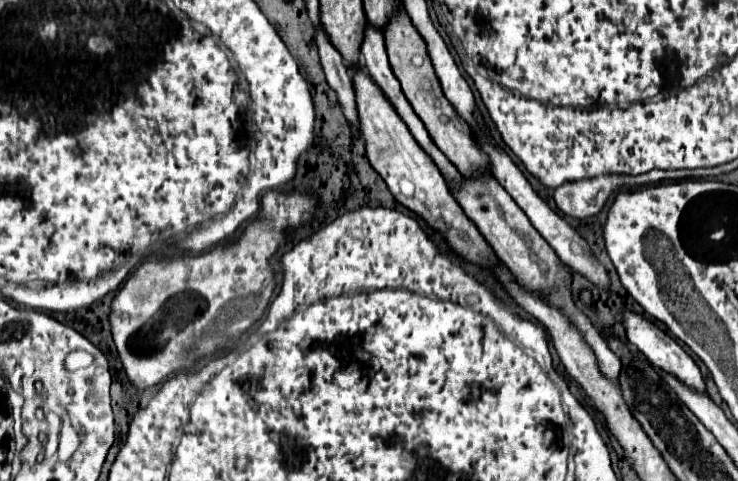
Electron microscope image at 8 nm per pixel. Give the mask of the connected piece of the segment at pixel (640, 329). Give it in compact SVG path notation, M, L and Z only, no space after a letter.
M624 312L622 314L624 318L624 326L626 326L626 336L628 336L628 342L638 348L650 364L654 364L656 368L662 368L664 372L676 376L682 384L686 384L688 388L700 392L700 394L706 394L706 384L702 380L702 374L700 374L700 368L696 366L696 362L676 344L674 338L670 338L666 332L662 332L658 326L654 326L650 320L642 318L640 314L634 314L634 312Z

